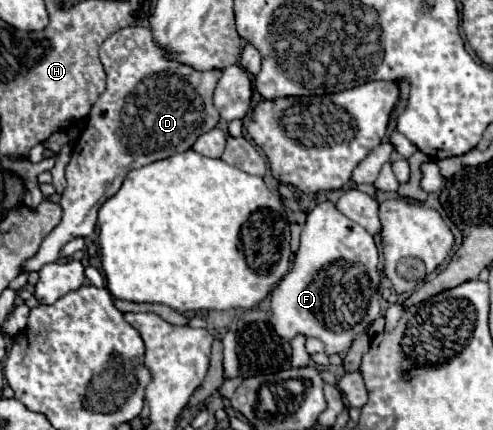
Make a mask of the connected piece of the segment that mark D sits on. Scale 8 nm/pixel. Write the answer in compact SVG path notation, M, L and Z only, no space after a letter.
M126 26L122 30L118 30L116 34L112 34L100 48L100 60L104 64L108 82L106 82L106 90L102 92L102 96L94 102L92 106L92 122L90 122L90 114L88 114L88 126L82 132L78 144L76 144L76 154L72 154L68 166L66 166L66 180L68 186L62 194L60 206L64 210L62 214L62 222L44 238L38 254L34 258L30 258L22 270L32 272L32 270L40 270L44 264L52 264L60 260L60 250L74 238L86 238L94 232L96 226L96 212L100 208L100 204L110 198L110 194L114 194L120 186L120 182L126 178L128 170L146 166L150 162L168 158L176 152L184 152L188 150L196 138L208 130L212 130L218 124L218 110L212 104L212 92L216 88L216 82L222 74L222 70L196 70L192 66L186 66L178 60L170 60L166 56L166 50L158 46L158 42L152 36L152 28L150 26Z

